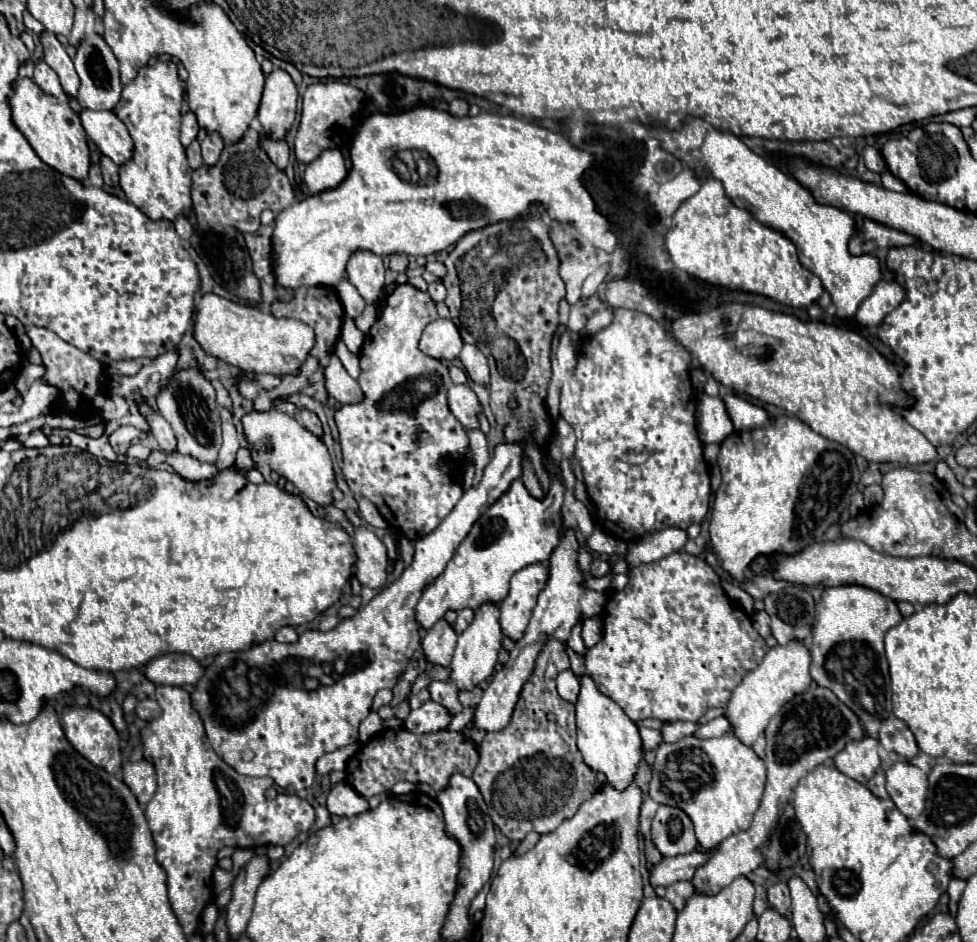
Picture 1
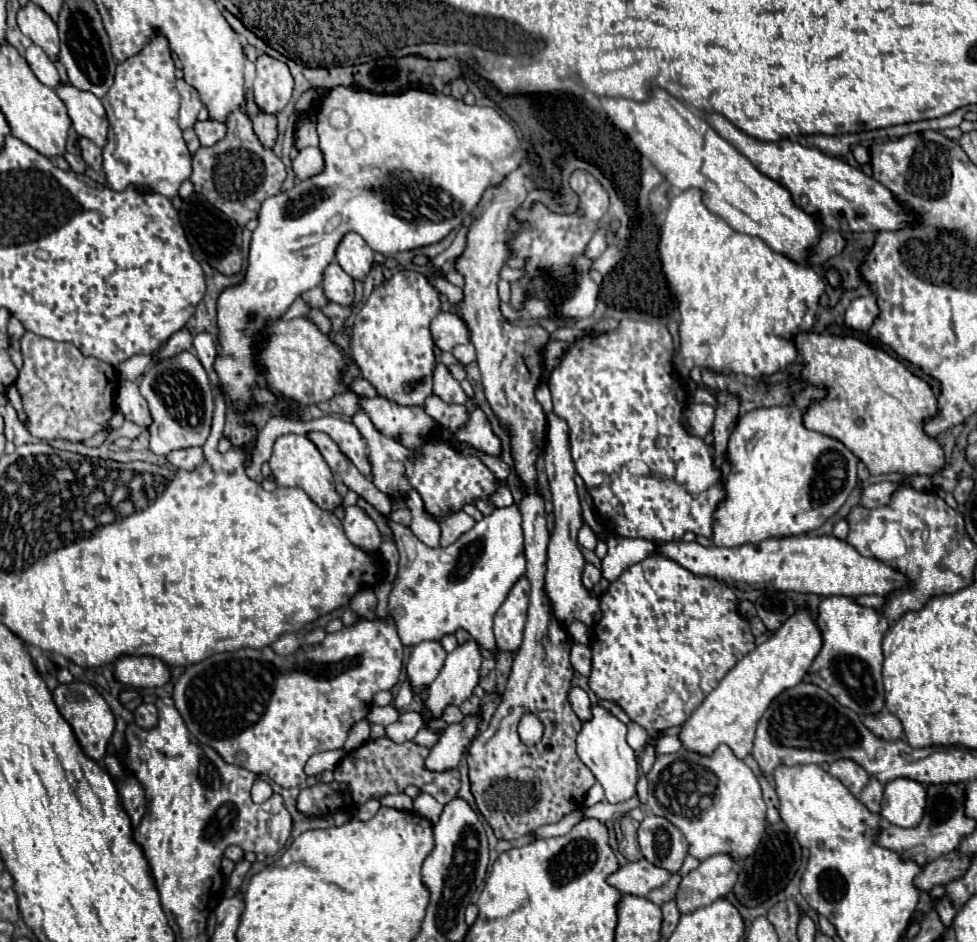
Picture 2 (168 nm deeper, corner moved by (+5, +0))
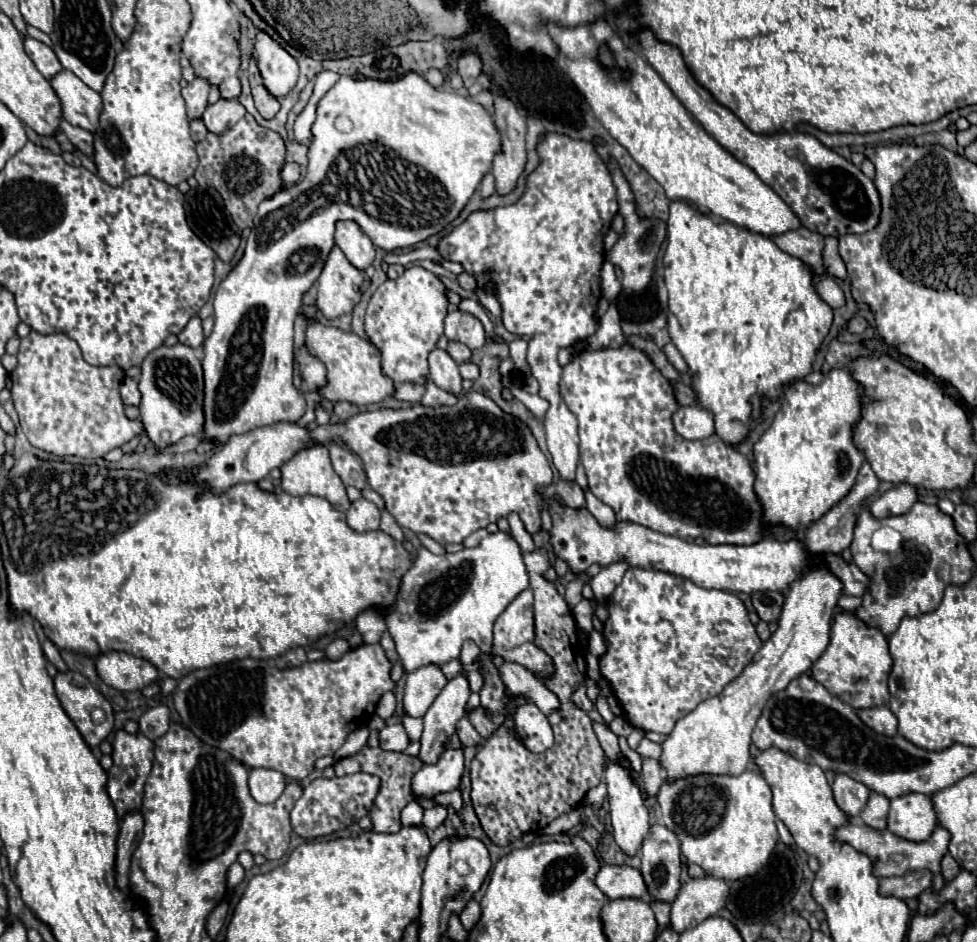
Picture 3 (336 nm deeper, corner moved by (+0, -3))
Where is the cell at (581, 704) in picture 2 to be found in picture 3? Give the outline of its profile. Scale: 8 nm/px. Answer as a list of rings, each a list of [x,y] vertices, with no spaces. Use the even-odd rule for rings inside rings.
[[[593,722],[593,732],[597,734],[597,740],[601,744],[601,748],[605,750],[605,754],[615,760],[619,756],[619,744],[617,744],[617,736],[603,724],[603,722]]]

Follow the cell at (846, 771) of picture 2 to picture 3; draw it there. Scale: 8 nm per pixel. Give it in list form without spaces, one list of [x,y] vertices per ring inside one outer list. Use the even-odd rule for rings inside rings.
[[[837,774],[833,782],[833,796],[841,810],[845,810],[851,818],[859,816],[863,806],[869,798],[869,788],[865,784],[859,784],[855,778],[847,774]]]

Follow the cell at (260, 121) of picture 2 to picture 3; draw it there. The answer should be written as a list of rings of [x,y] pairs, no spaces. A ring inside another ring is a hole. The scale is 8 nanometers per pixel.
[[[251,58],[249,62],[249,82],[251,82],[251,92],[253,92],[253,100],[255,100],[255,108],[259,110],[259,114],[265,118],[265,120],[271,120],[277,112],[279,112],[279,100],[273,98],[267,88],[263,86],[263,80],[259,76],[259,70],[257,70],[257,64],[255,60]]]

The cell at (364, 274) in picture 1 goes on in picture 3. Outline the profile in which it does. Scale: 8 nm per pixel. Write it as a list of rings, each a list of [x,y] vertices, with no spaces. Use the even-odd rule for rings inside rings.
[[[337,222],[335,244],[341,248],[345,258],[361,272],[365,272],[365,268],[375,260],[373,242],[355,222]]]

